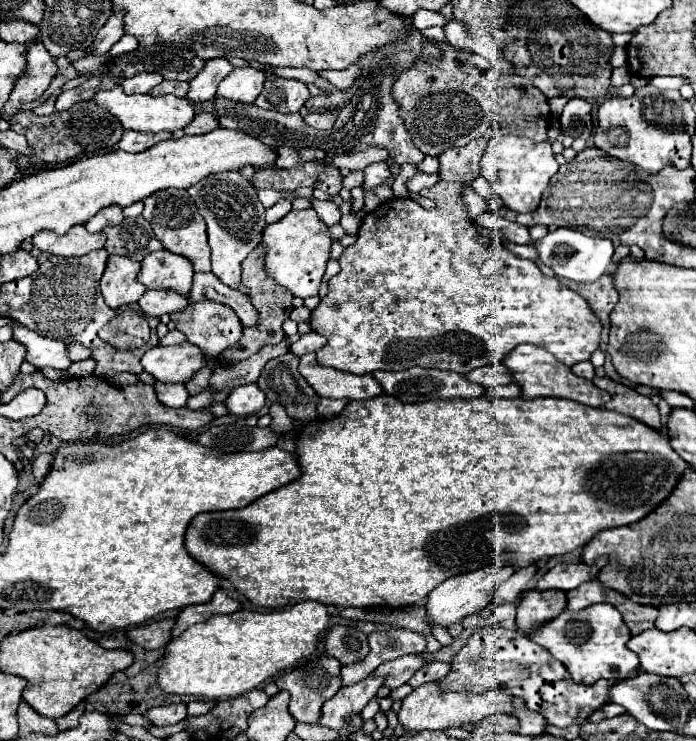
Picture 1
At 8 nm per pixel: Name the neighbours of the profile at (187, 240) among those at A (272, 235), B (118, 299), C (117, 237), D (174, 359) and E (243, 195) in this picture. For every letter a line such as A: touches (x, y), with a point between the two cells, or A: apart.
A: apart
B: apart
C: touches (152, 230)
D: apart
E: touches (205, 224)

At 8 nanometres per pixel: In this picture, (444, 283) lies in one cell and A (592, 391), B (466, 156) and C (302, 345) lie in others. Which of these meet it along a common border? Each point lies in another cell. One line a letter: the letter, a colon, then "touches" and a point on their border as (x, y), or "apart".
A: touches (538, 346)
B: touches (454, 181)
C: touches (323, 336)

